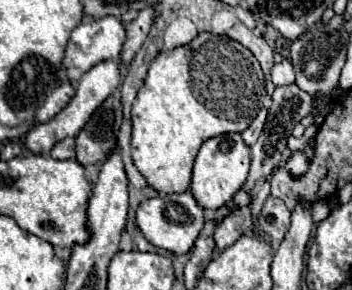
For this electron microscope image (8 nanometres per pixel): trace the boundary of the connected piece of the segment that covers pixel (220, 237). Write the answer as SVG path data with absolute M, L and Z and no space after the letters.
M244 206L244 208L238 208L234 210L230 216L226 216L216 232L214 232L214 240L216 240L216 246L220 250L232 246L240 236L244 236L248 230L252 228L252 212L250 212L250 206Z

